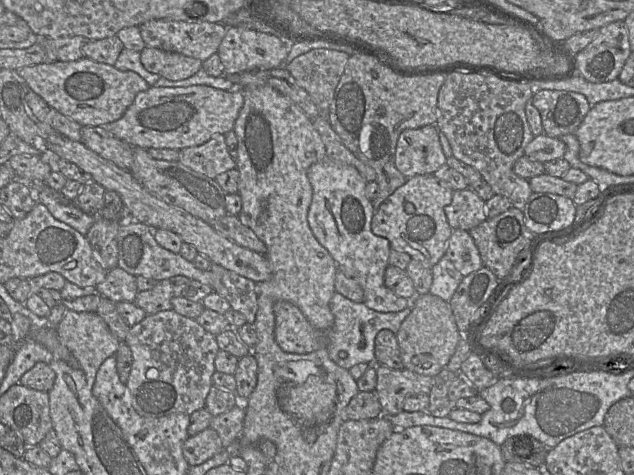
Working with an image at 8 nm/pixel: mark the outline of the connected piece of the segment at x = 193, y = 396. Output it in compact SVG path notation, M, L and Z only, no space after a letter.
M174 310L147 314L133 325L125 339L132 352L132 367L126 383L135 411L146 418L174 413L192 414L205 407L212 383L215 357L219 351L216 336L195 319Z

